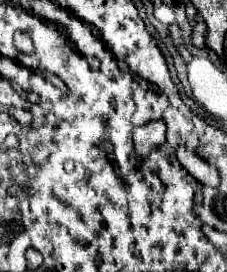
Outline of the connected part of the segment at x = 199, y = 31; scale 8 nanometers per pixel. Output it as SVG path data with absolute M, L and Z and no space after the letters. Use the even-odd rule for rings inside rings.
M198 16L196 18L196 26L192 30L192 44L198 48L204 48L204 36L206 36L206 24L204 20Z

